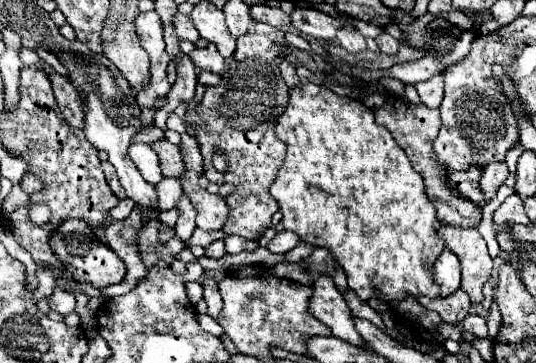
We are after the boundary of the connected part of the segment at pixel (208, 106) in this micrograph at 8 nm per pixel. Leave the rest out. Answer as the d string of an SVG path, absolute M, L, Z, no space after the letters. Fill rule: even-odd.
M253 21L249 31L245 35L241 35L237 39L237 49L235 49L235 57L229 63L227 69L227 85L221 83L217 87L207 87L199 107L191 113L185 113L185 119L191 123L191 127L195 129L195 137L201 145L201 153L203 153L203 167L205 167L205 177L213 183L233 183L235 185L235 193L227 197L227 205L229 205L229 221L225 223L225 235L239 235L243 239L251 239L257 241L261 237L261 233L265 229L271 227L271 217L275 211L279 211L279 203L271 197L269 187L277 175L277 169L283 165L285 159L285 143L281 143L275 137L275 123L281 117L281 113L285 111L287 99L289 99L289 87L285 85L281 73L277 73L277 65L275 65L275 57L283 55L275 43L285 43L285 33L281 29L275 29L271 25L265 23L257 23ZM201 123L205 123L209 129L201 129ZM215 149L221 149L227 159L229 159L229 169L225 173L219 173L213 169L211 165L211 155Z

